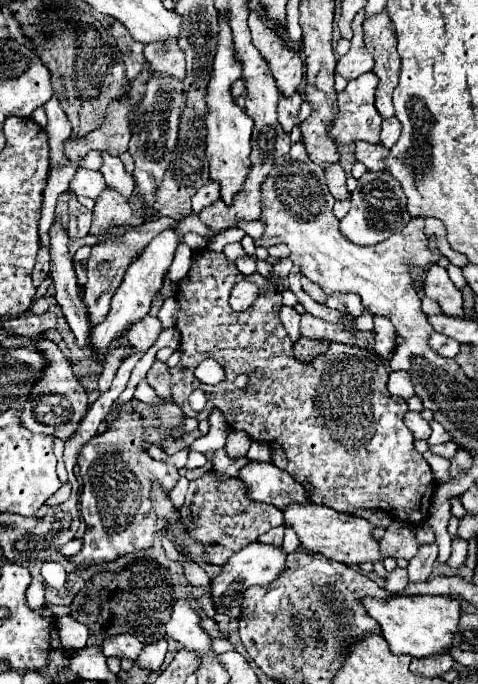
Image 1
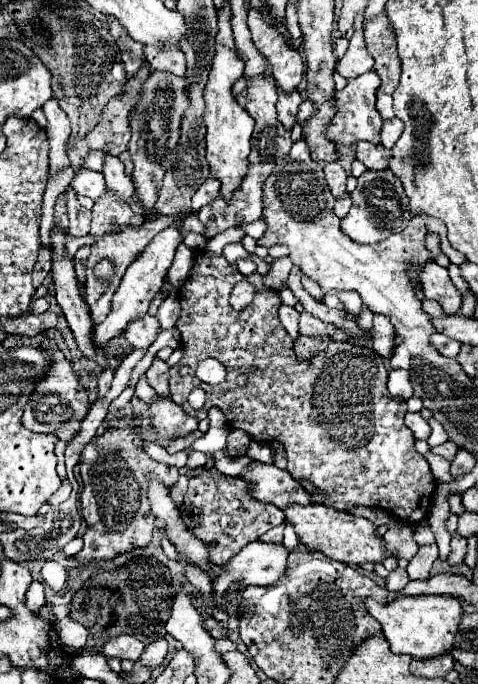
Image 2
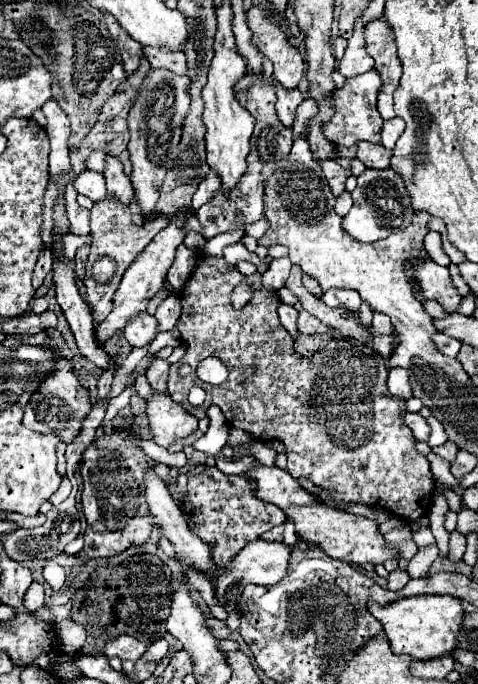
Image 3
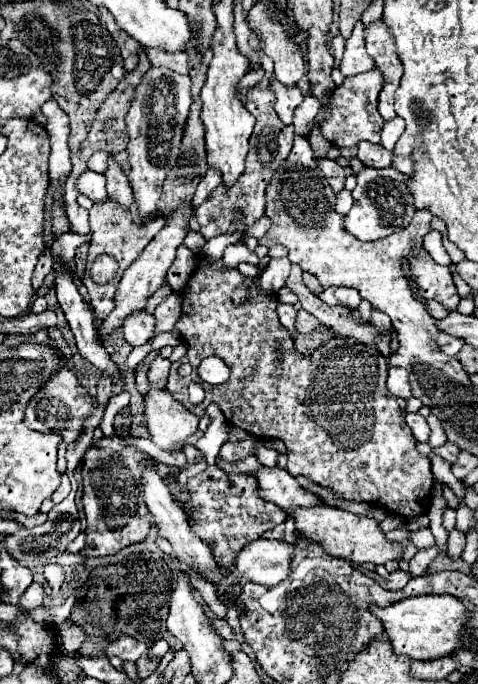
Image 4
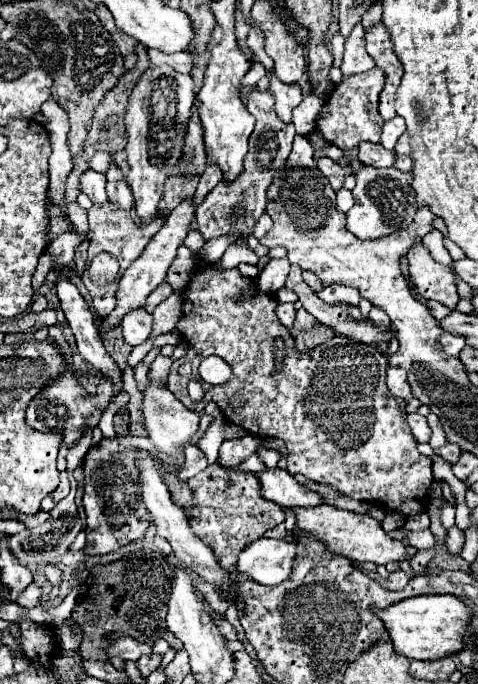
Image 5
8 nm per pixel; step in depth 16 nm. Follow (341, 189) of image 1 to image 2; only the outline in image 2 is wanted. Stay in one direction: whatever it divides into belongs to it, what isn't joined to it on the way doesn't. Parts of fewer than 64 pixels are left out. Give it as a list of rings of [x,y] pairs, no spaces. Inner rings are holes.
[[[324,162],[322,164],[322,170],[326,174],[326,180],[328,180],[330,190],[334,192],[336,198],[340,198],[346,192],[346,178],[348,178],[346,170],[338,162],[328,162],[328,164]]]

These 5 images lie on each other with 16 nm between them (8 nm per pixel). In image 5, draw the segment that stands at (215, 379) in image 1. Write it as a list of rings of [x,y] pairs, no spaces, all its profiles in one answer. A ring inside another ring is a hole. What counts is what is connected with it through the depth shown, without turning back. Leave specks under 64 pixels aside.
[[[204,358],[198,374],[204,382],[210,382],[212,385],[224,384],[230,376],[232,376],[232,368],[228,362],[224,362],[222,358]]]

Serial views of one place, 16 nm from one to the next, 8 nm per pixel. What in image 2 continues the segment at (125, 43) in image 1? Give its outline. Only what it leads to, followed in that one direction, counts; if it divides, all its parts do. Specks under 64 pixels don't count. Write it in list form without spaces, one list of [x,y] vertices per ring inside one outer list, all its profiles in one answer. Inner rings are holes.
[[[106,16],[106,22],[108,22],[110,34],[116,38],[116,44],[122,52],[122,60],[124,60],[124,68],[126,68],[128,76],[134,76],[142,64],[142,58],[144,58],[142,48],[144,46],[140,42],[132,40],[128,36],[128,32],[124,32],[124,28],[120,28],[120,24],[116,24],[116,20],[112,16]]]

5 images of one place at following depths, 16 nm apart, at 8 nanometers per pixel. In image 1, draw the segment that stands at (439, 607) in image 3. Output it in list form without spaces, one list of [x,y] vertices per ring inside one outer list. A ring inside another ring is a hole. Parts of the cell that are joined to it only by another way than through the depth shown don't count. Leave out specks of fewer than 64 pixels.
[[[398,596],[394,600],[378,602],[364,598],[364,608],[380,624],[382,636],[394,654],[408,654],[414,658],[428,658],[444,654],[452,648],[452,640],[462,616],[462,608],[452,596]]]

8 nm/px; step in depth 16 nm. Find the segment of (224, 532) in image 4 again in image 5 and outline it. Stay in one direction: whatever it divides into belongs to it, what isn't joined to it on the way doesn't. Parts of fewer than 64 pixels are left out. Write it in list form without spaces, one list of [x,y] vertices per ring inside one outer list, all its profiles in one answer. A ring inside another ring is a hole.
[[[210,464],[206,466],[206,470],[190,478],[188,484],[194,490],[194,500],[196,500],[190,518],[190,528],[206,546],[214,550],[220,566],[226,572],[236,572],[238,552],[244,550],[248,542],[258,540],[268,528],[284,522],[282,508],[260,496],[260,482],[252,472],[236,472],[220,464]]]

